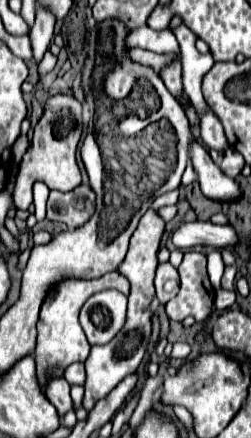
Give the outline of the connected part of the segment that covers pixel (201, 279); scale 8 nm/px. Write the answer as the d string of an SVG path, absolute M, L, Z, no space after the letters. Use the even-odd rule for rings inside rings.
M188 251L178 267L180 293L166 303L166 313L174 321L184 321L188 315L204 323L214 309L214 289L206 273L206 255Z

